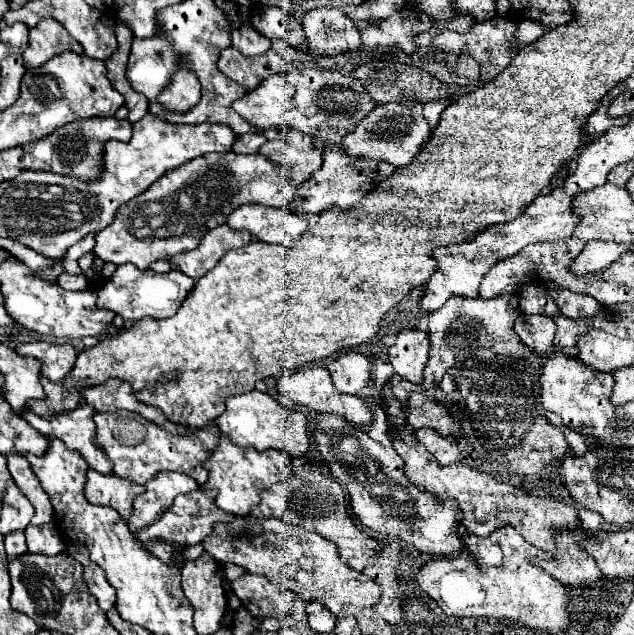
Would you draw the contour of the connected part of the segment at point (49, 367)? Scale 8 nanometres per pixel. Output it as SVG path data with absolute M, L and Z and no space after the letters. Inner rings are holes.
M48 341L24 343L16 347L16 353L40 359L42 375L52 383L62 381L62 377L70 373L70 367L74 367L74 361L76 361L76 349L70 343L64 343L64 345L56 345Z

